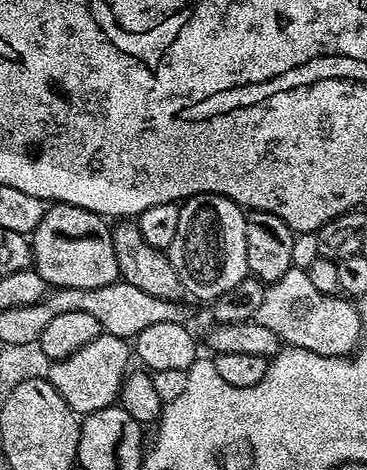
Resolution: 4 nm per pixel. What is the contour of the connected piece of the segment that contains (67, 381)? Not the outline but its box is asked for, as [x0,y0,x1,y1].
[46,332,133,415]

